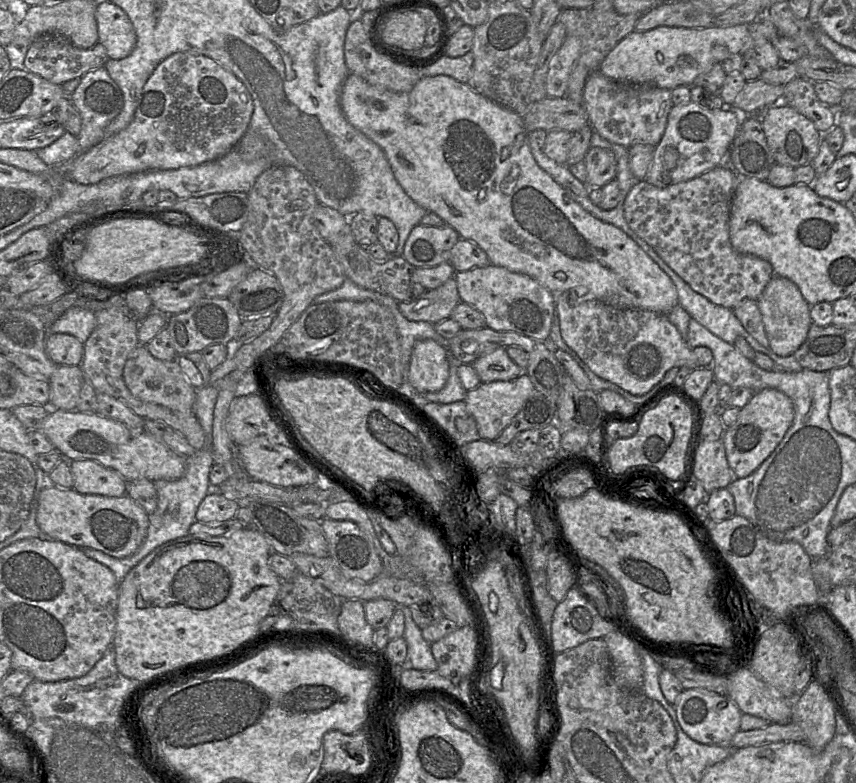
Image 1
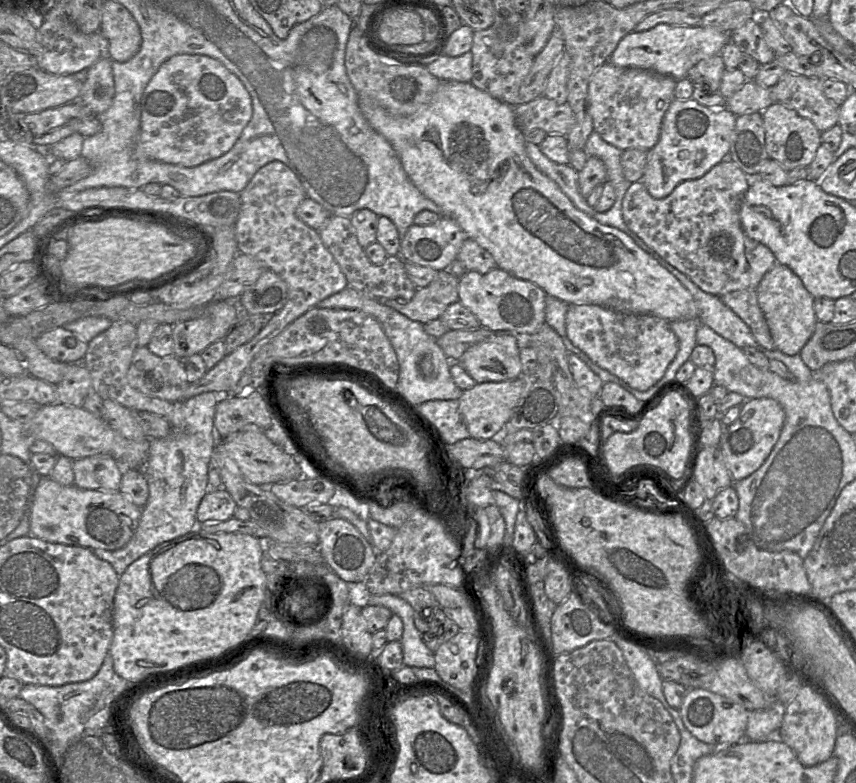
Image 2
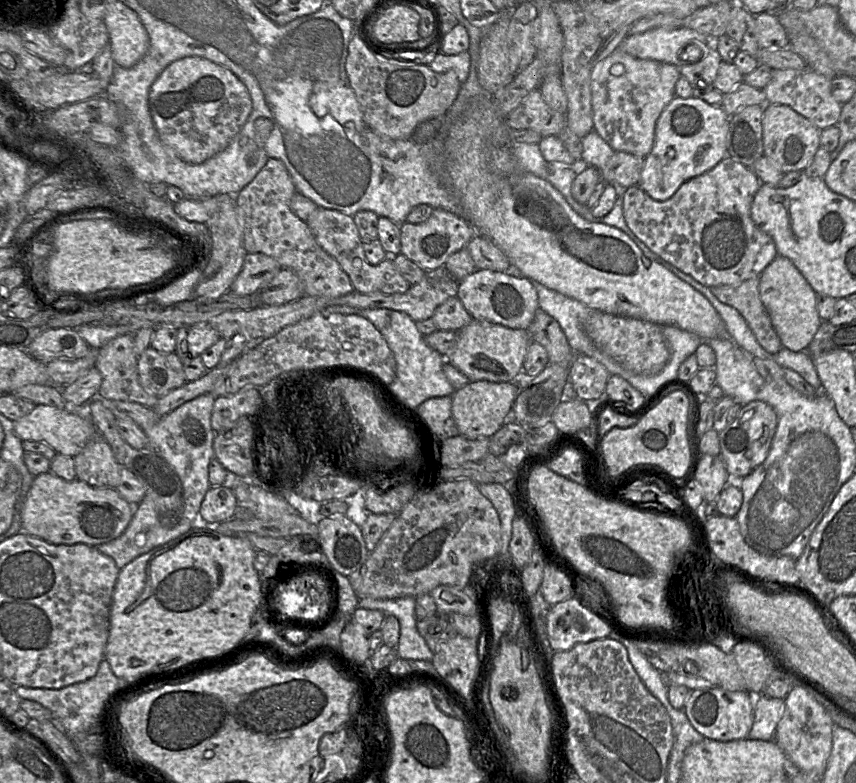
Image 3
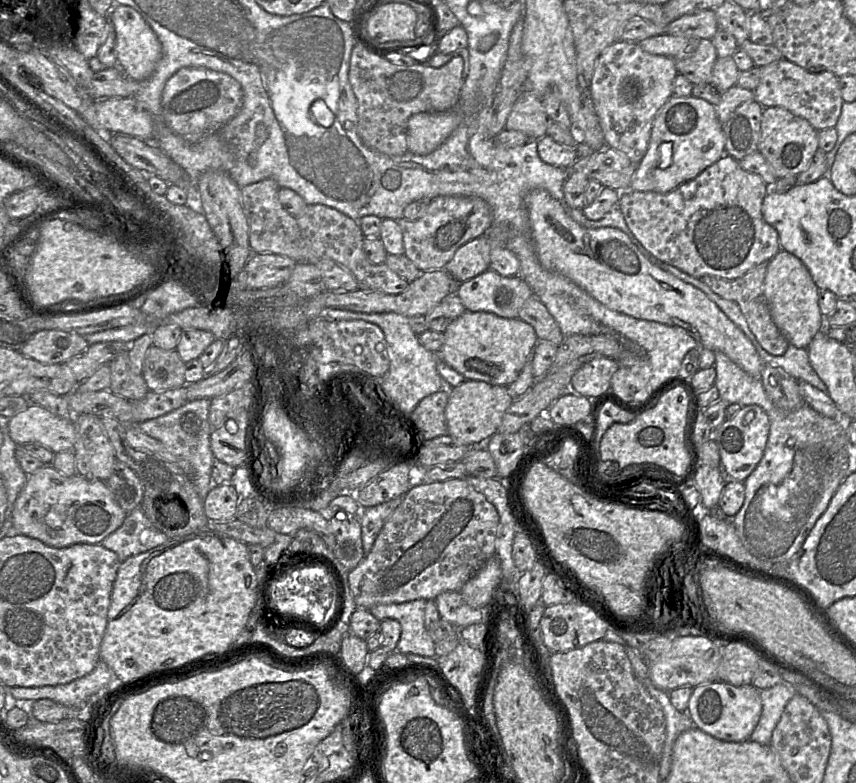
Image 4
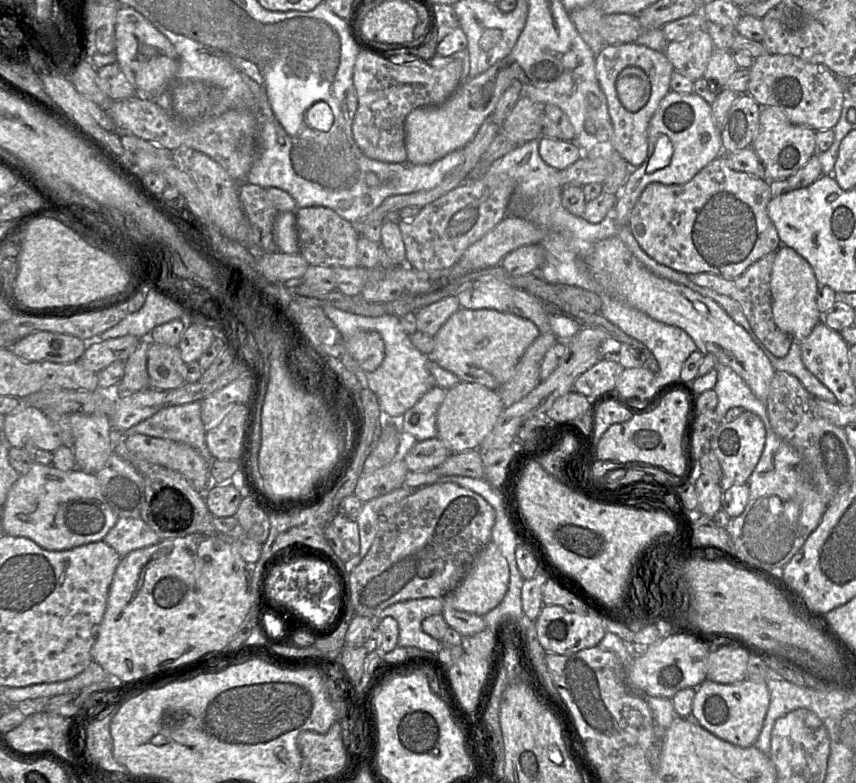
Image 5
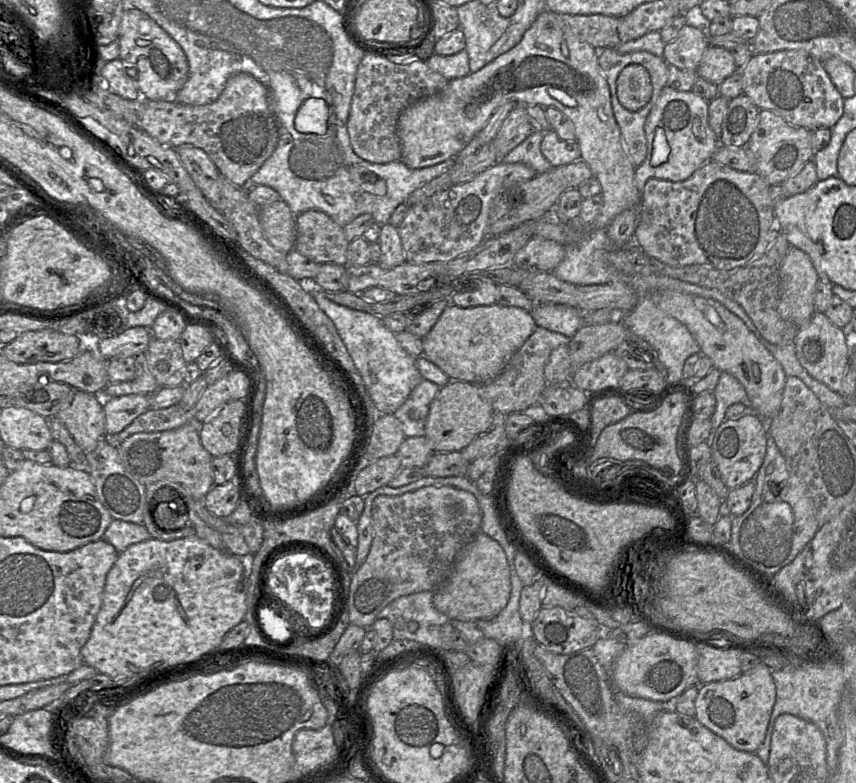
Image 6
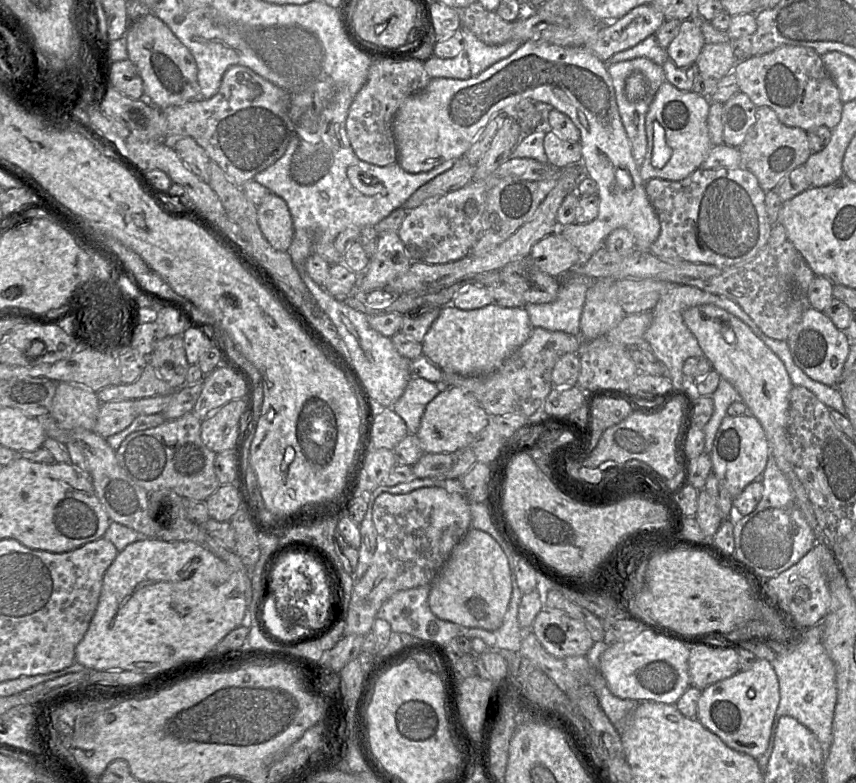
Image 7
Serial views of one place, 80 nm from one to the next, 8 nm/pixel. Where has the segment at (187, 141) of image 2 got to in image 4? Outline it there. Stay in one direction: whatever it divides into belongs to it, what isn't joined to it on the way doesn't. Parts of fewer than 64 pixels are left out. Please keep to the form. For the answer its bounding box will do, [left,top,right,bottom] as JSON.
[162,67,242,141]

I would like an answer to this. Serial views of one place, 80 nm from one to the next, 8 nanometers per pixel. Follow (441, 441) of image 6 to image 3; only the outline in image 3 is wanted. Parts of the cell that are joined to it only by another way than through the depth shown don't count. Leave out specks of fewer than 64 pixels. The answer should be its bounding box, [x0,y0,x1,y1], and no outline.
[452,381,519,439]

